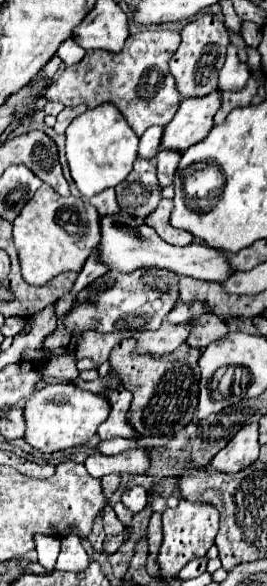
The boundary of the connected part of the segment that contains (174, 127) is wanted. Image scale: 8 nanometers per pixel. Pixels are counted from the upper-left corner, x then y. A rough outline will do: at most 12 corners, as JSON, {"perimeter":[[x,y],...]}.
{"perimeter":[[221,90],[183,98],[161,148],[187,150],[213,128]]}

